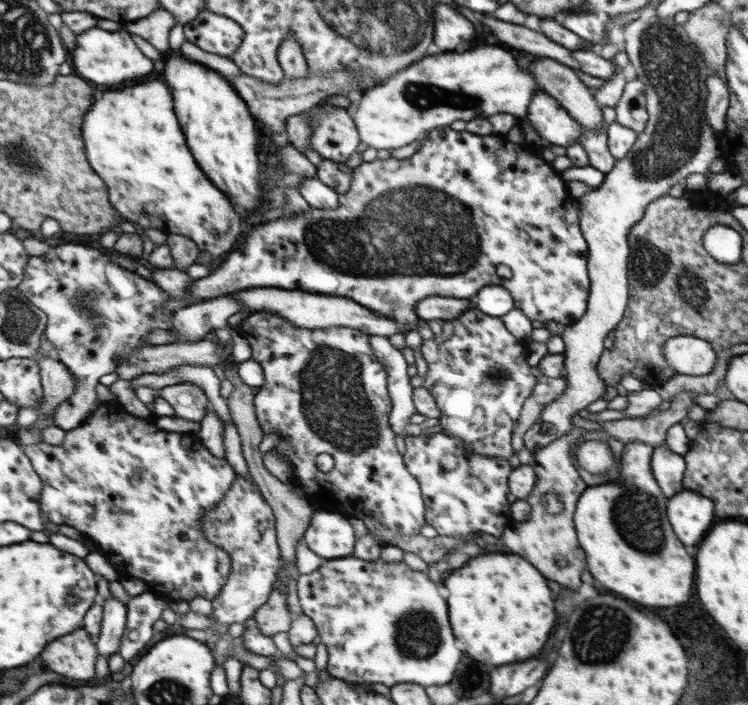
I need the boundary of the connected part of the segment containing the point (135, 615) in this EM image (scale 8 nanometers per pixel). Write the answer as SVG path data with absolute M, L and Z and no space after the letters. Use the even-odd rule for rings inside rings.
M147 592L134 597L129 603L129 628L126 631L121 654L126 661L142 654L144 646L152 640L154 622L162 616L166 608L166 598Z

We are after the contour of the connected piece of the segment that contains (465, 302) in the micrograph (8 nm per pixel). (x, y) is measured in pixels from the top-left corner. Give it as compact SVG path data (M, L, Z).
M426 296L422 298L415 306L416 314L424 321L437 320L437 318L444 321L452 321L453 318L458 318L460 315L472 310L474 304L471 299L459 299L446 296Z

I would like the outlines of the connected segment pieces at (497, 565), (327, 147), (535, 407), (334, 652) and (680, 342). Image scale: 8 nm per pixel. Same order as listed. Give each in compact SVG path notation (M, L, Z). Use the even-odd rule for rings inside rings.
M482 554L466 562L462 568L454 570L444 586L450 596L450 620L454 620L454 632L458 632L458 640L466 644L466 652L484 664L502 666L532 658L538 650L544 648L552 626L554 626L554 600L544 576L524 558L516 554Z
M323 103L306 111L313 128L310 139L312 150L334 162L346 162L358 150L360 132L347 110Z
M562 371L558 378L550 378L544 375L538 377L537 386L533 388L533 394L529 396L521 411L521 420L516 423L513 430L513 449L518 453L525 447L523 438L525 432L535 422L548 404L554 402L565 390L567 390L567 376Z
M348 555L341 559L327 559L326 565L320 565L310 574L300 575L297 578L296 588L298 588L298 600L302 607L301 612L314 621L317 631L321 636L321 642L327 646L329 659L326 671L332 678L348 683L355 683L360 686L372 686L374 683L378 683L383 684L389 689L396 684L403 683L418 684L425 688L428 686L444 685L450 683L450 680L452 680L452 676L456 672L456 664L462 658L462 650L456 646L456 638L454 638L452 628L450 628L450 622L448 622L448 606L446 606L444 598L440 596L436 584L430 582L428 574L422 574L417 569L410 568L404 561L388 563L381 558L374 561L365 561L360 557Z
M680 335L665 342L665 357L676 374L704 376L716 364L717 352L713 346L692 335Z

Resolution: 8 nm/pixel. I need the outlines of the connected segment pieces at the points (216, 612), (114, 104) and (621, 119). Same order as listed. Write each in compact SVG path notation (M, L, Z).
M238 475L220 504L206 514L202 529L213 544L233 557L233 572L223 588L222 596L212 600L213 611L209 617L218 624L244 624L268 602L278 582L282 558L273 507L253 481Z
M152 78L150 82L132 88L106 92L104 98L98 98L94 110L90 110L90 116L86 116L86 144L90 152L90 162L110 184L114 207L122 212L123 218L130 218L146 228L160 230L167 236L188 236L197 244L200 255L204 252L210 254L212 266L216 258L232 250L236 238L242 232L240 216L234 211L232 202L224 196L224 192L208 180L208 176L192 158L182 128L172 110L172 94L166 84L154 82Z
M638 78L628 82L614 110L616 123L637 133L644 131L649 122L645 83Z

